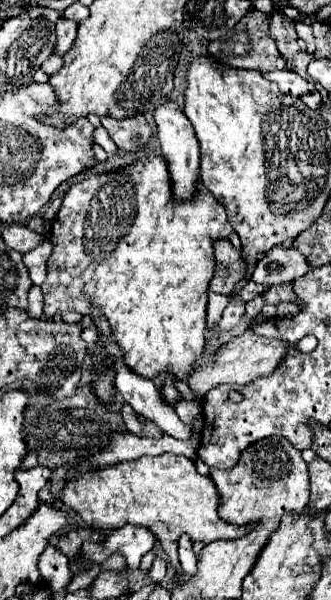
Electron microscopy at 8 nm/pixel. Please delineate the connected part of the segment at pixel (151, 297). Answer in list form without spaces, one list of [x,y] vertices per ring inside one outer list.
[[[147,155],[123,171],[89,175],[67,191],[51,227],[53,253],[47,261],[47,281],[41,285],[45,315],[55,317],[75,311],[87,317],[91,315],[91,307],[97,307],[111,327],[111,339],[119,345],[123,363],[133,373],[145,379],[169,373],[185,381],[205,351],[207,287],[215,271],[213,241],[221,237],[241,249],[239,237],[227,221],[225,207],[217,205],[201,183],[191,201],[173,199],[163,157]]]

